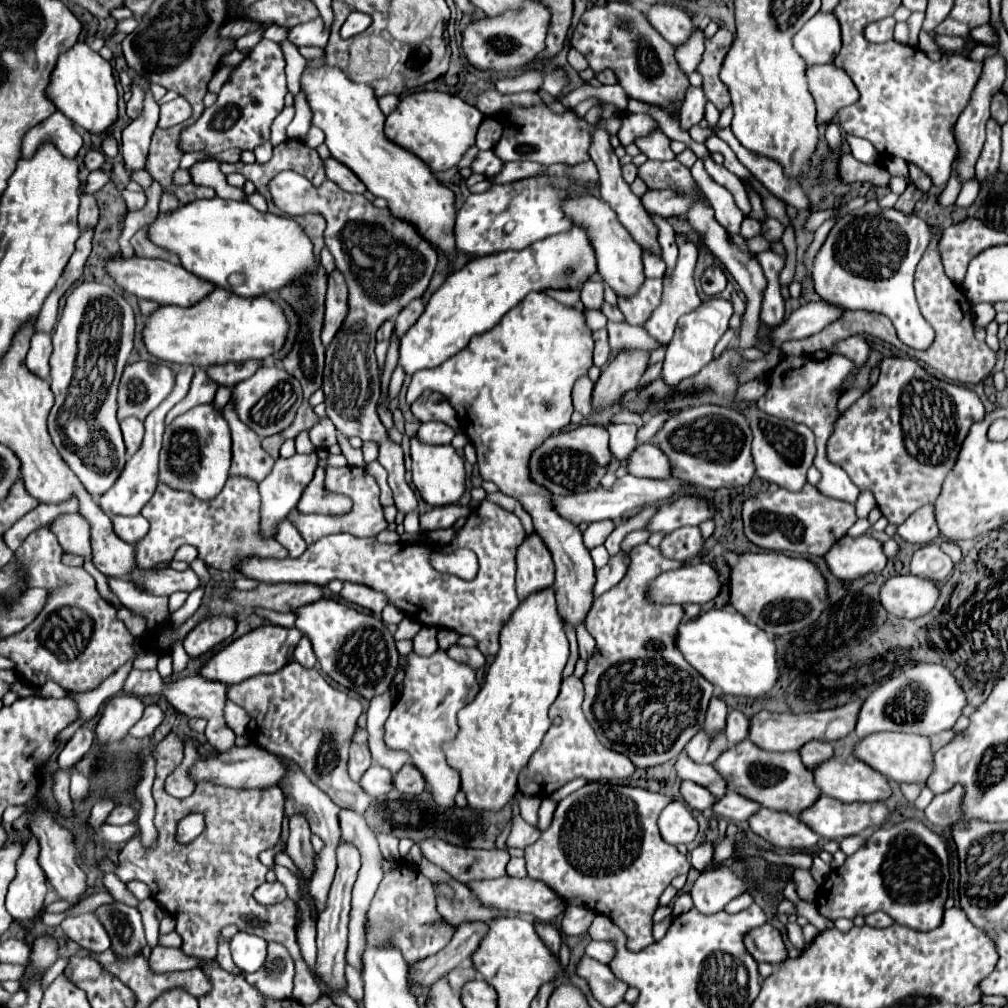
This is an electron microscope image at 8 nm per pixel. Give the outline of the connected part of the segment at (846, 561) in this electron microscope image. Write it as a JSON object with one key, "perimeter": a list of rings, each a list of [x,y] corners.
{"perimeter":[[[845,536],[835,542],[831,552],[825,556],[829,570],[841,580],[855,580],[865,574],[881,572],[889,558],[883,552],[883,544],[873,536]]]}

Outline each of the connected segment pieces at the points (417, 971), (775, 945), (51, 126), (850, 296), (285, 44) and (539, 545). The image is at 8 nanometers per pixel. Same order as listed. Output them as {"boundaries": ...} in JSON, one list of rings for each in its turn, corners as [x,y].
{"boundaries":[[[[461,922],[453,934],[453,940],[441,952],[411,966],[409,972],[411,984],[431,986],[437,978],[457,968],[479,948],[487,930],[489,930],[487,922]]],[[[765,924],[763,928],[755,928],[755,932],[749,932],[745,944],[757,962],[767,962],[775,966],[787,960],[787,948],[783,944],[783,938],[779,930],[771,924]]],[[[61,112],[51,114],[47,120],[39,122],[35,128],[31,128],[21,142],[21,158],[29,160],[35,156],[35,152],[45,144],[53,144],[61,150],[63,156],[75,158],[83,140],[75,132],[73,122],[67,120]]],[[[869,200],[857,212],[851,212],[851,214],[843,212],[837,224],[831,228],[825,244],[821,246],[813,262],[815,292],[825,302],[835,304],[841,310],[869,310],[869,312],[879,312],[879,314],[889,316],[903,344],[915,350],[927,350],[927,346],[935,338],[933,336],[935,330],[919,312],[919,306],[913,294],[913,274],[931,240],[933,240],[931,226],[919,216],[903,216],[901,212],[895,212],[893,208],[883,210],[879,208],[877,200]]],[[[283,40],[279,46],[281,46],[283,56],[285,56],[285,62],[287,62],[285,72],[287,72],[289,92],[297,94],[297,92],[299,92],[299,88],[301,88],[301,86],[299,86],[299,78],[301,78],[301,74],[303,74],[305,66],[307,66],[307,60],[299,54],[297,46],[295,46],[295,44],[291,44],[289,40]]],[[[533,534],[517,550],[517,596],[527,600],[531,594],[553,586],[553,560],[543,540]]]]}

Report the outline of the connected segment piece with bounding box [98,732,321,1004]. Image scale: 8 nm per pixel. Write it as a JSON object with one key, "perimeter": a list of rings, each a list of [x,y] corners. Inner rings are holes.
{"perimeter":[[[171,732],[169,736],[165,736],[159,744],[159,748],[155,751],[155,784],[153,784],[153,798],[157,802],[157,812],[155,812],[155,828],[157,828],[157,840],[155,846],[147,848],[141,844],[141,834],[135,834],[125,848],[119,854],[119,865],[114,864],[107,856],[99,862],[100,871],[105,873],[113,873],[119,880],[123,882],[131,882],[131,880],[139,880],[145,882],[151,892],[153,892],[153,900],[157,904],[161,904],[177,922],[177,932],[183,938],[183,952],[189,956],[197,956],[197,958],[215,958],[217,954],[217,936],[219,932],[229,926],[235,924],[241,932],[249,932],[255,934],[267,942],[279,942],[283,944],[293,962],[295,962],[295,986],[293,986],[293,998],[299,1000],[301,1004],[311,1004],[321,996],[321,990],[317,986],[317,982],[311,978],[309,966],[305,964],[305,960],[301,958],[297,940],[295,940],[295,904],[287,898],[281,904],[273,904],[273,906],[261,906],[255,898],[253,892],[259,886],[259,882],[265,880],[265,872],[267,868],[259,862],[259,852],[265,848],[273,848],[279,842],[279,834],[281,834],[281,822],[283,822],[283,794],[279,788],[249,788],[249,790],[233,790],[233,788],[211,788],[211,784],[199,784],[195,788],[195,792],[191,794],[191,798],[179,800],[173,798],[165,792],[165,778],[181,764],[183,760],[183,742]],[[189,814],[203,814],[205,816],[205,830],[199,838],[195,838],[195,842],[191,844],[179,844],[177,842],[177,824],[189,816]]]}

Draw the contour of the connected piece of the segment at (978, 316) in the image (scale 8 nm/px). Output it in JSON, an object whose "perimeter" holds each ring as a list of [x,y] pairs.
{"perimeter":[[[979,304],[979,306],[973,306],[973,314],[975,314],[975,324],[977,326],[987,326],[989,322],[995,320],[995,310],[991,304]]]}

